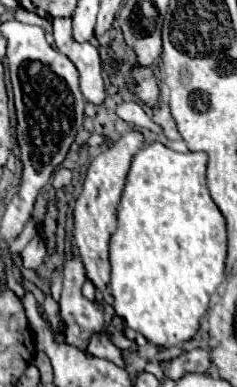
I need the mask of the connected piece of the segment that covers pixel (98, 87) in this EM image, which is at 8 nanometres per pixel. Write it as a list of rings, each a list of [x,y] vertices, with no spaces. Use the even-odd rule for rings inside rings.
[[[53,20],[53,32],[55,32],[55,44],[57,48],[75,64],[79,76],[81,76],[81,92],[83,96],[93,104],[103,104],[107,98],[105,84],[101,76],[101,58],[99,50],[89,42],[71,42],[71,26],[65,26],[63,20]]]

